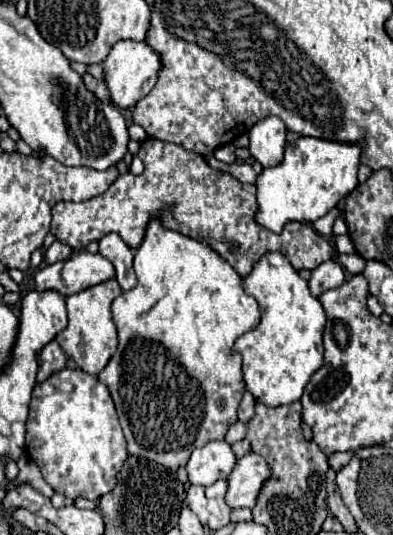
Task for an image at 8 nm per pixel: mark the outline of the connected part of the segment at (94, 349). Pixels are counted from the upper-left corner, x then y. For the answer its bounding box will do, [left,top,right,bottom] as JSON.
[57,280,123,376]

